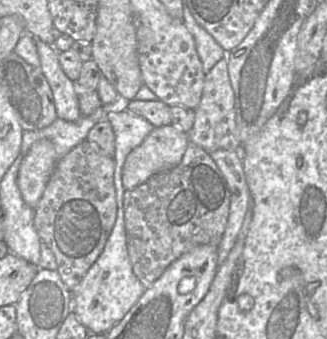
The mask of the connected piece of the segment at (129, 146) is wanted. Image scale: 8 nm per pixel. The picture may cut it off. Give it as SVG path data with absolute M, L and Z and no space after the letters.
M122 102L107 109L106 119L111 123L115 135L114 172L121 172L128 154L138 147L155 127L146 119L128 111Z

